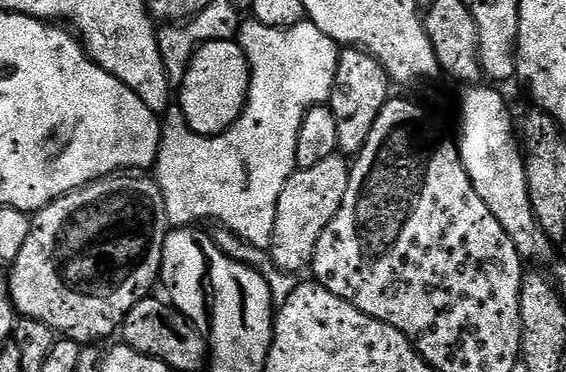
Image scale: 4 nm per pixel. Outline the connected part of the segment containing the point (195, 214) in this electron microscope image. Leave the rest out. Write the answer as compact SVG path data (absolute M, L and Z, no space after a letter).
M254 17L248 18L248 23L247 20L240 22L237 42L251 66L247 104L239 114L238 121L219 135L197 135L191 130L182 111L168 110L161 123L163 140L153 175L164 194L168 224L172 228L189 227L202 224L199 223L202 219L220 223L223 227L210 232L217 249L233 261L259 271L273 293L273 301L281 305L293 293L297 279L292 272L283 271L277 266L268 250L273 237L273 221L277 221L281 189L285 189L285 181L289 181L297 169L295 158L303 118L308 109L330 100L331 90L335 87L341 47L310 21L298 23L289 29L273 29L269 25L261 25Z

